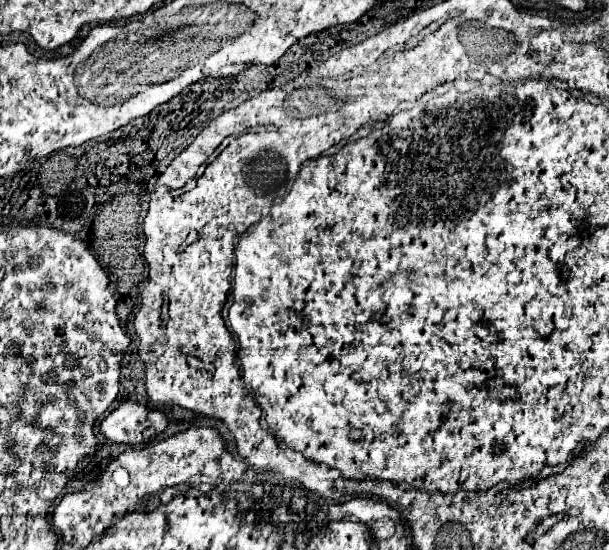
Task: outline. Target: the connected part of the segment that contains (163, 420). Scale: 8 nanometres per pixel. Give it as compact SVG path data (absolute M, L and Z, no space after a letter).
M123 402L101 422L101 432L109 442L139 444L143 442L143 432L147 428L165 432L167 424L169 416L165 412L151 410L137 402Z

